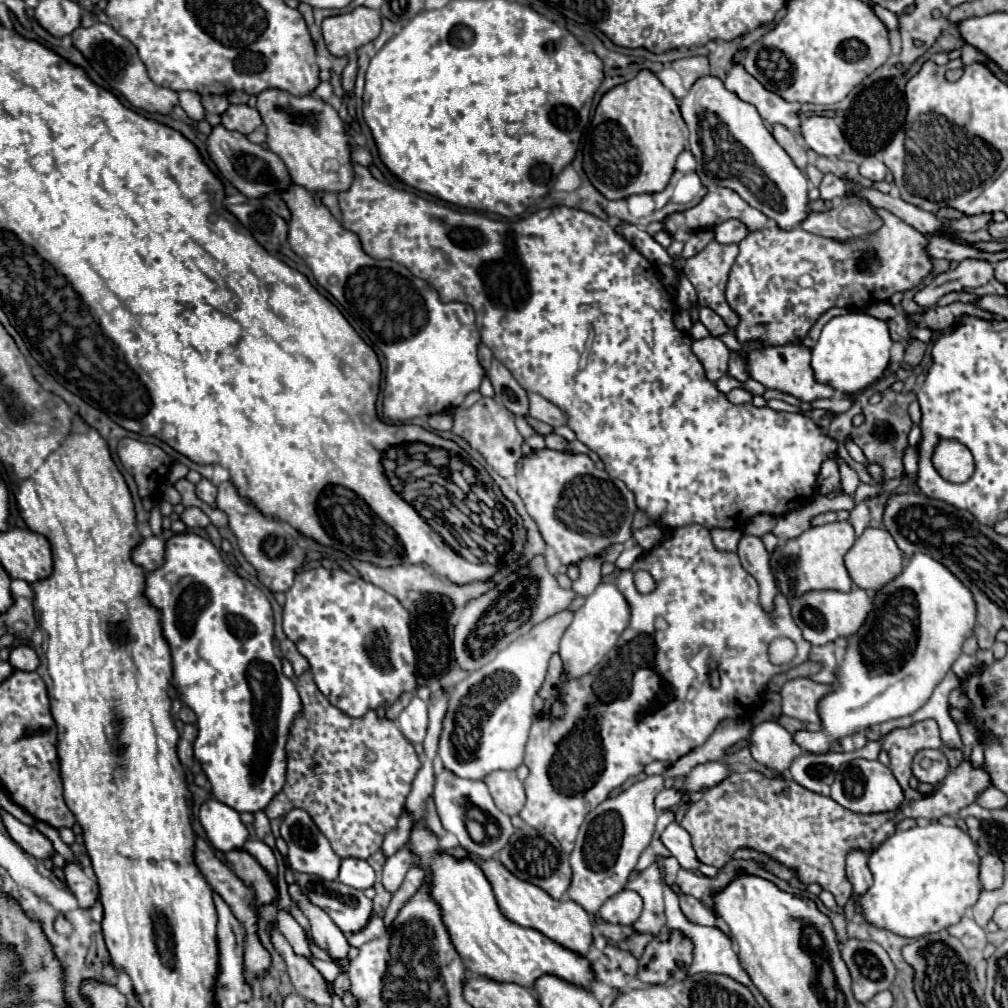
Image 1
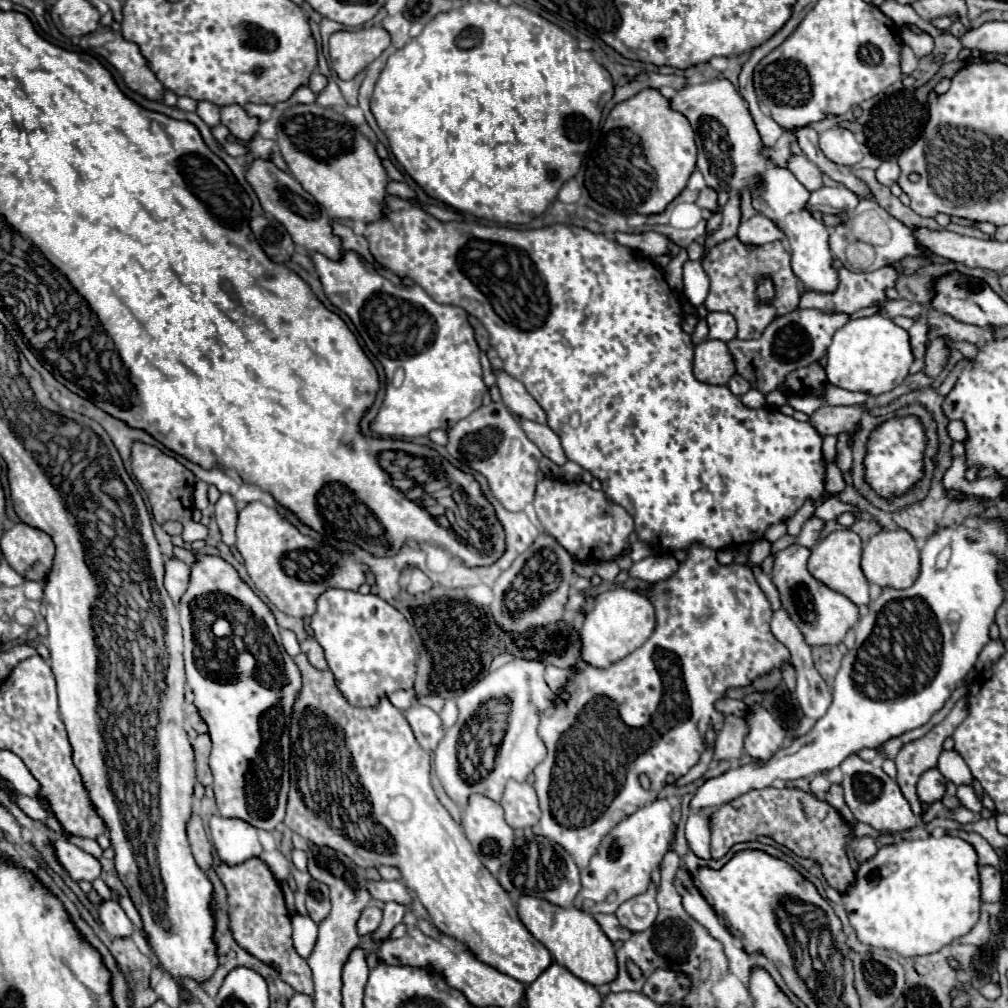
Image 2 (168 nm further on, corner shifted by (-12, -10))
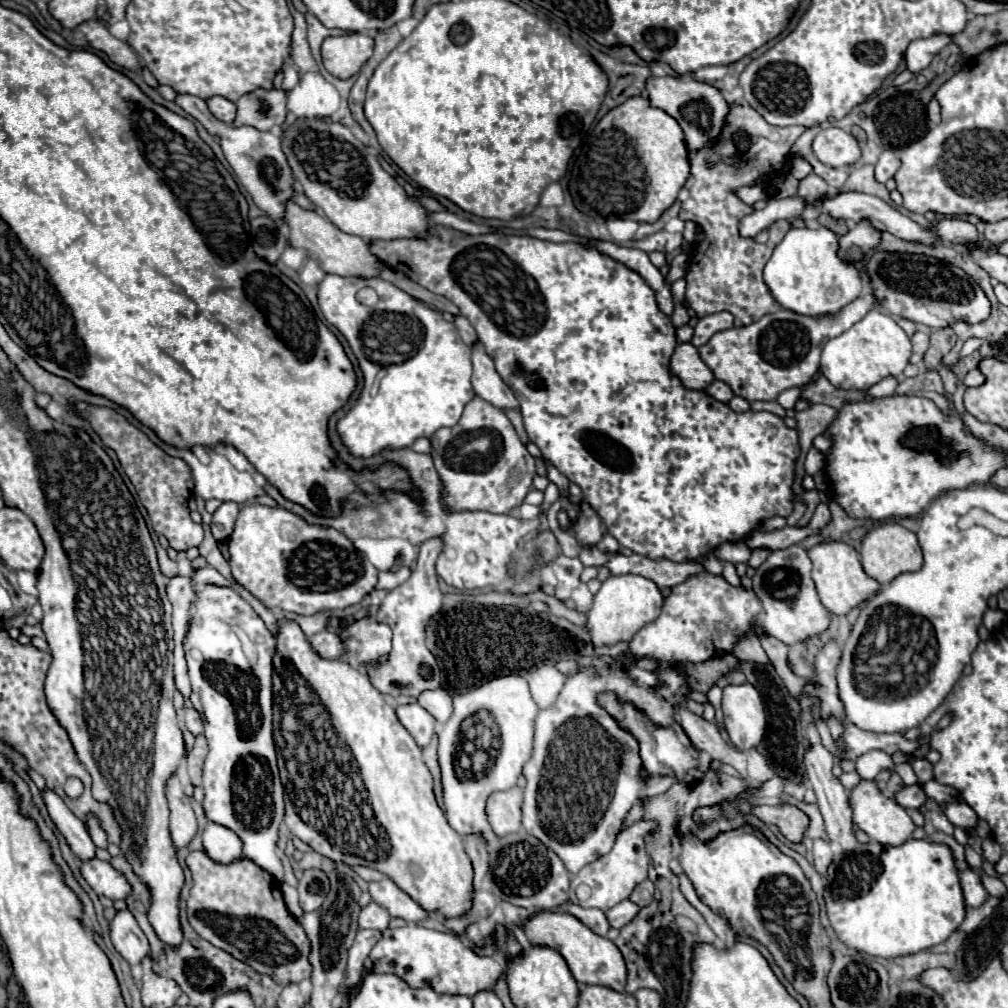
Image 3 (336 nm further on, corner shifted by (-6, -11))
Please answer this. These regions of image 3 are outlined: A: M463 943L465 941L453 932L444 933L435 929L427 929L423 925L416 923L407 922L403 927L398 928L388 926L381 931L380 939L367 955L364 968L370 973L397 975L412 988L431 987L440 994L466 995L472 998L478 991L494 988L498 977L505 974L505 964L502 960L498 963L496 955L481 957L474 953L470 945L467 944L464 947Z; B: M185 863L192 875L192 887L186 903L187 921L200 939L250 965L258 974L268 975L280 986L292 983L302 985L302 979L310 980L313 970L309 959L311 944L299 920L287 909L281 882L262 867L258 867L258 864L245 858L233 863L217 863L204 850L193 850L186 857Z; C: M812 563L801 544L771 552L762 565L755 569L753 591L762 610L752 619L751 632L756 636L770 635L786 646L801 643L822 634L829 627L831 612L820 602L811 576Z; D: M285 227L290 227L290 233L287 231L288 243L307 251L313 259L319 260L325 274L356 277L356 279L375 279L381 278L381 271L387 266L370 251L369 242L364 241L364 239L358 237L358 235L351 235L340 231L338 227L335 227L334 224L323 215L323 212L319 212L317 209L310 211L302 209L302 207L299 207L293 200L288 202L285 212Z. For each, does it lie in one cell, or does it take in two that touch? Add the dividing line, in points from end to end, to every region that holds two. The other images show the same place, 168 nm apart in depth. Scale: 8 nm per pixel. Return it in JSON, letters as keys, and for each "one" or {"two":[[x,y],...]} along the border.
{"A":"one","B":"one","C":"one","D":"one"}

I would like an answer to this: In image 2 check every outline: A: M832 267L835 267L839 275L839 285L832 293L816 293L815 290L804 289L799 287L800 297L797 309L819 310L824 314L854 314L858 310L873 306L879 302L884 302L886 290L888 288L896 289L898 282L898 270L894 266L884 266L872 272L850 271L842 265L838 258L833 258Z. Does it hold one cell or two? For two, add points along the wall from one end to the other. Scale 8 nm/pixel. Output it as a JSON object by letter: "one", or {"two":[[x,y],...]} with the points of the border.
{"A":"one"}

